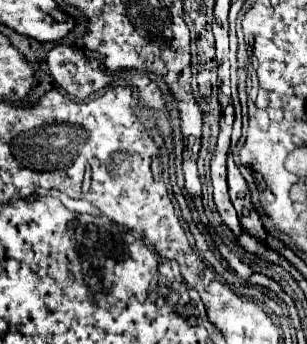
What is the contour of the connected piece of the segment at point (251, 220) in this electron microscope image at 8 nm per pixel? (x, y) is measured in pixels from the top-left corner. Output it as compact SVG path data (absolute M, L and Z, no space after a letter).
M253 206L252 210L254 210L254 212L252 212L250 216L244 217L246 220L244 220L244 218L241 219L242 230L255 238L258 238L258 236L254 236L254 234L269 234L263 227L259 213Z

